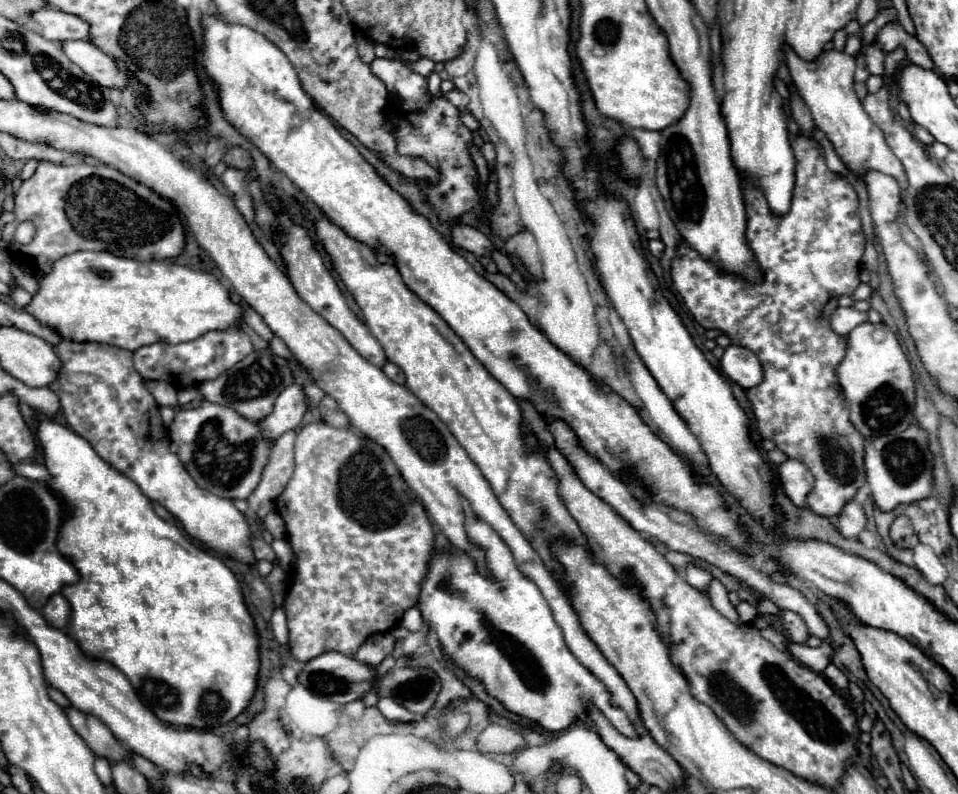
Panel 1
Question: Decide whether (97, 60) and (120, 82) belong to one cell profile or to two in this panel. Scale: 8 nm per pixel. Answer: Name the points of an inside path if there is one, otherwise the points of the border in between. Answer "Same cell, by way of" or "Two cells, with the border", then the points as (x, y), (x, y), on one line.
Same cell, by way of (110, 72)

